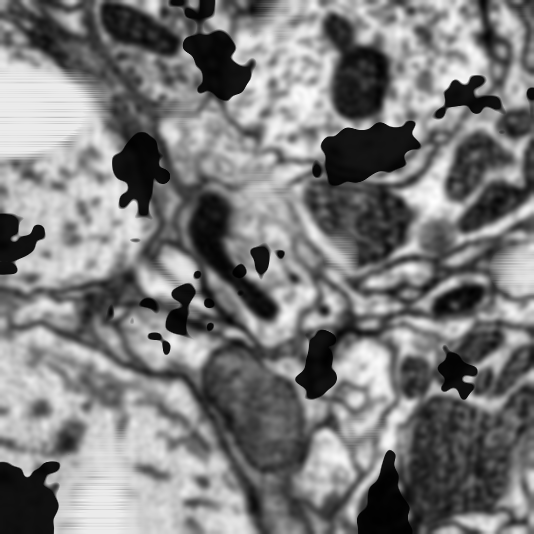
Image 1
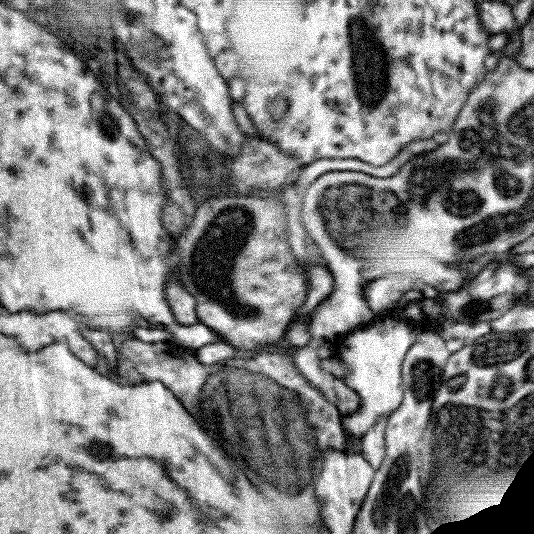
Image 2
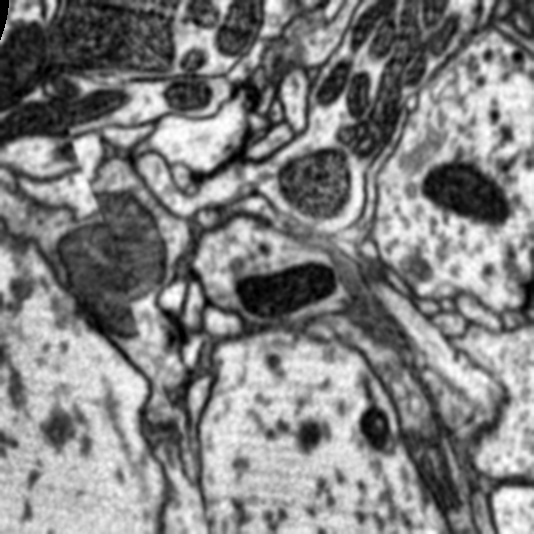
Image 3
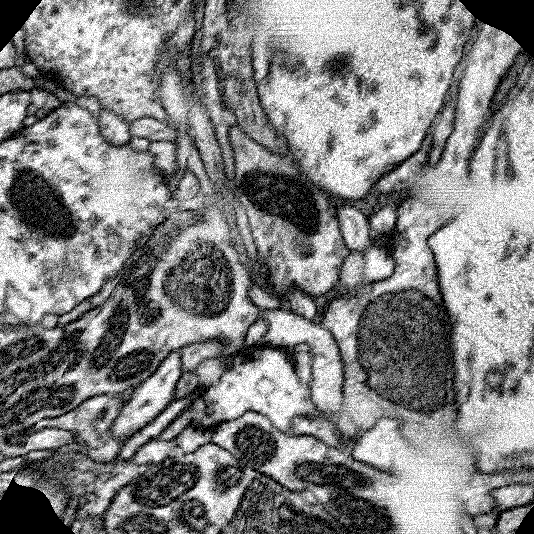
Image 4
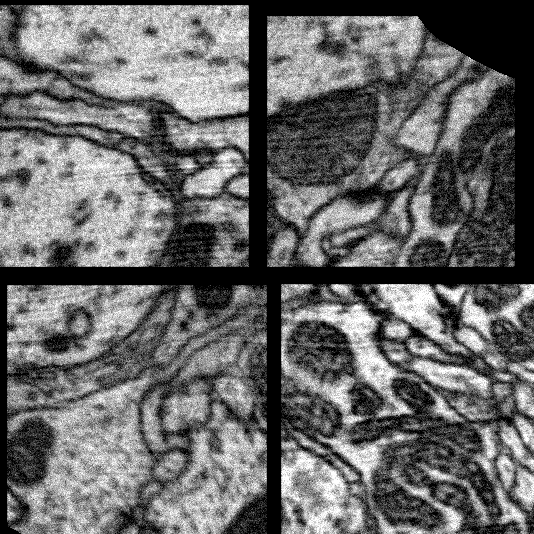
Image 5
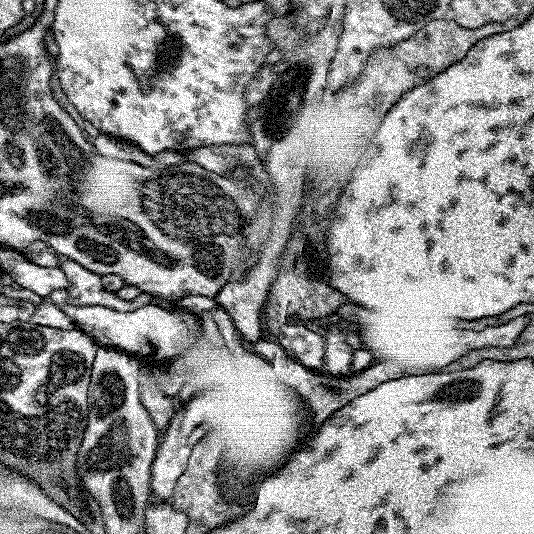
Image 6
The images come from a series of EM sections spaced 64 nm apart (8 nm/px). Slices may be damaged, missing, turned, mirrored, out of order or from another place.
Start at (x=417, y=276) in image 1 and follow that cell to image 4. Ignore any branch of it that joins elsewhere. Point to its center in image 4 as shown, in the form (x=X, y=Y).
(x=151, y=398)

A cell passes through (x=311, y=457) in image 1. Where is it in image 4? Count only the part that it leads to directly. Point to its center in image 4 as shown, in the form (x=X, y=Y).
(x=382, y=446)

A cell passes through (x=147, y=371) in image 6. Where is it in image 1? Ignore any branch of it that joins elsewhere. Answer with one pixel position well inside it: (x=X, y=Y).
(x=364, y=452)

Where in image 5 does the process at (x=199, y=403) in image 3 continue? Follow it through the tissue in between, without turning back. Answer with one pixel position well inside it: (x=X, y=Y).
(x=149, y=162)

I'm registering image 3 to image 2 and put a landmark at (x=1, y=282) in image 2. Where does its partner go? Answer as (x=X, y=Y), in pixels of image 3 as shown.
(x=219, y=522)

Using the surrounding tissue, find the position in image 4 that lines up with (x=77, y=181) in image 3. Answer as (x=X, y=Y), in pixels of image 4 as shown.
(x=389, y=456)

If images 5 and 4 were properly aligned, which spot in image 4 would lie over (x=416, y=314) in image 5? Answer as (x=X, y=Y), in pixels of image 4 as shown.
(x=220, y=396)

